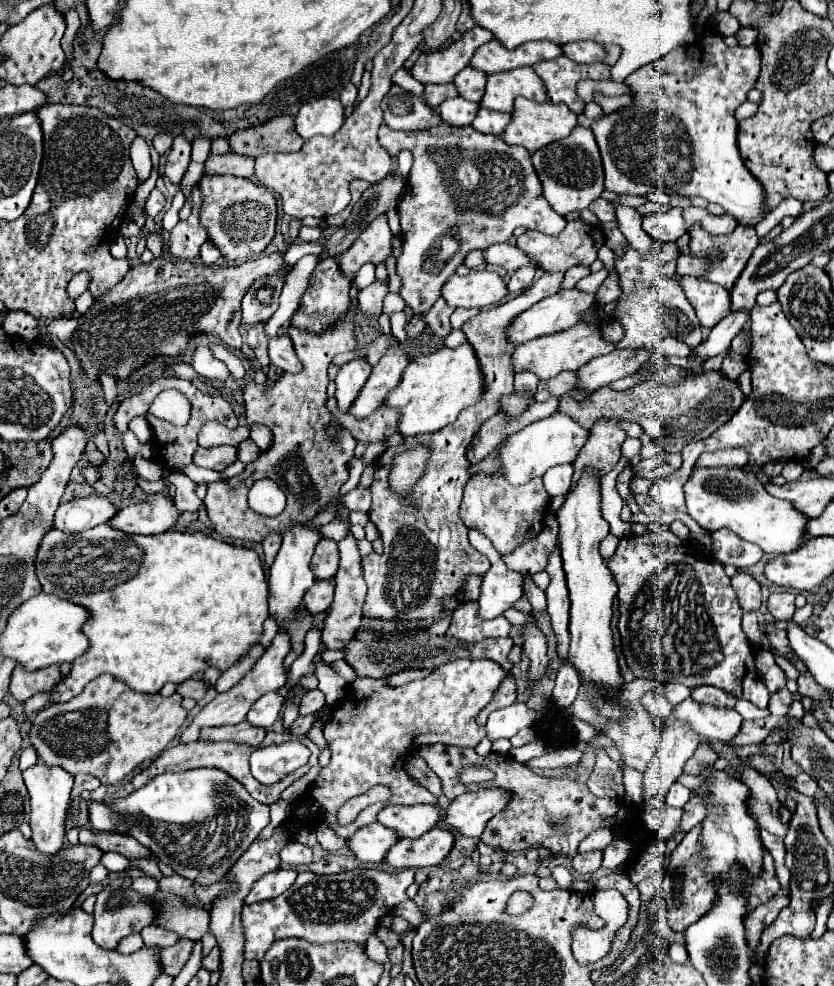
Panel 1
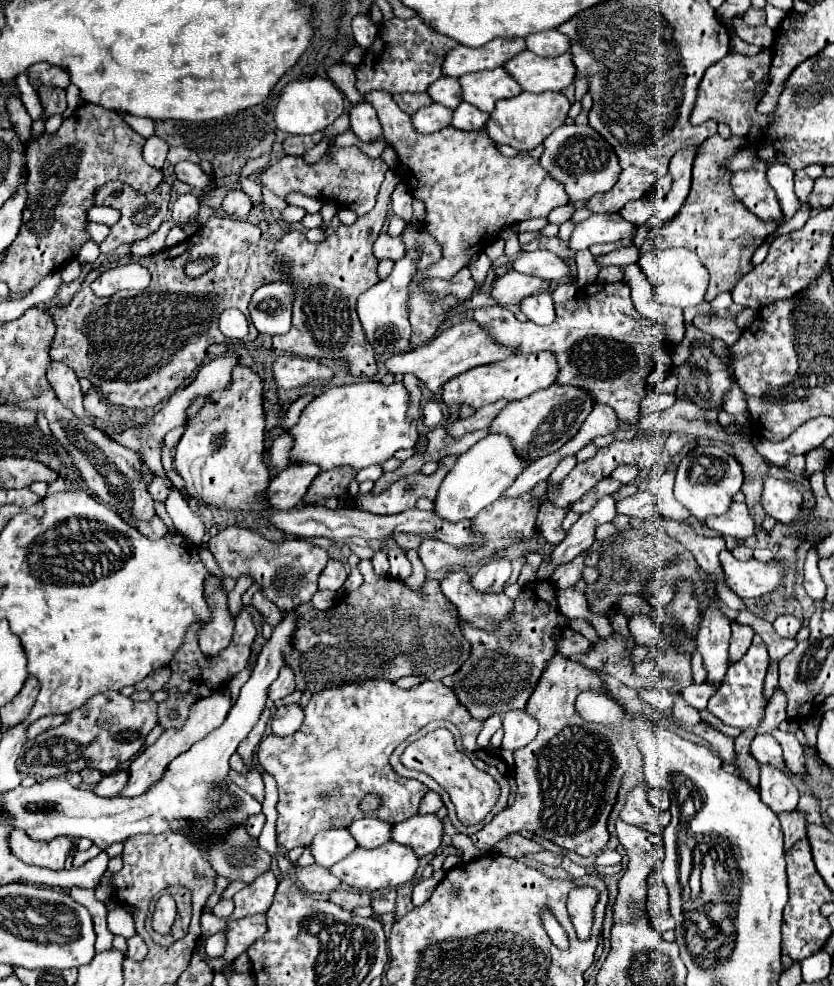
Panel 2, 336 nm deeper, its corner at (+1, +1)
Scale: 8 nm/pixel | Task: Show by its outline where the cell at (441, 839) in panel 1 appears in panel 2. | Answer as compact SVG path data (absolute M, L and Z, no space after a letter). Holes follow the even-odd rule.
M388 842L382 844L374 850L364 850L364 848L356 848L352 854L348 854L344 860L340 860L338 864L334 864L330 868L330 872L334 876L338 876L342 882L346 882L350 888L356 890L380 890L380 888L390 888L390 886L402 886L406 882L410 882L420 866L418 862L420 858L416 856L416 852L412 852L410 846L400 846L398 842Z

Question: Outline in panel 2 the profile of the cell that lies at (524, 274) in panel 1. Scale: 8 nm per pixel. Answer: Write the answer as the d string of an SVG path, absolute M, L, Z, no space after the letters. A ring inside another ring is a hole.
M548 292L548 294L534 294L532 298L524 298L524 302L520 302L520 310L534 324L550 324L554 320L552 294Z

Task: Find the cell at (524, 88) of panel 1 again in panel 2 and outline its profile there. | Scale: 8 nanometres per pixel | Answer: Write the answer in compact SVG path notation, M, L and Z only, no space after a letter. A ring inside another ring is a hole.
M484 70L474 74L464 74L460 78L462 84L462 100L474 104L484 112L492 112L494 104L502 98L512 98L522 92L520 84L504 70Z

